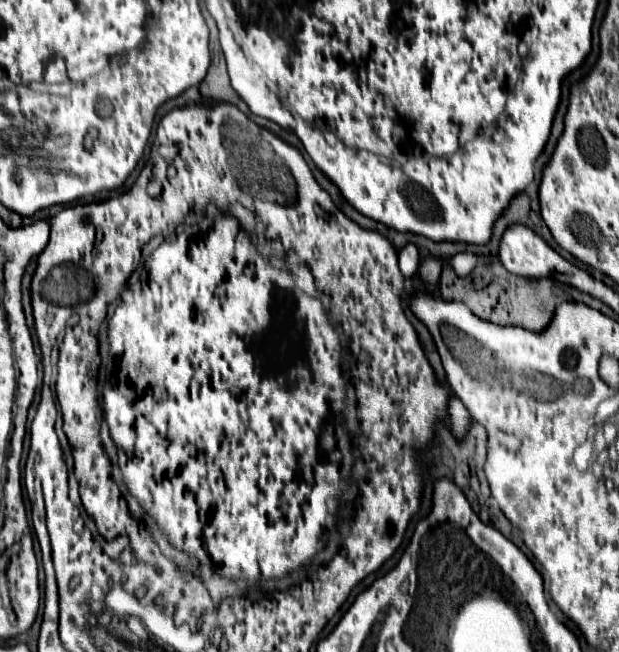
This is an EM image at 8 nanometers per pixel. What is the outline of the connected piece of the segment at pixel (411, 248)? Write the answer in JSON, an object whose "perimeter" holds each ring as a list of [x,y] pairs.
{"perimeter":[[[405,245],[399,251],[399,267],[401,267],[401,273],[407,281],[417,273],[417,269],[419,269],[419,251],[417,251],[415,245]]]}

